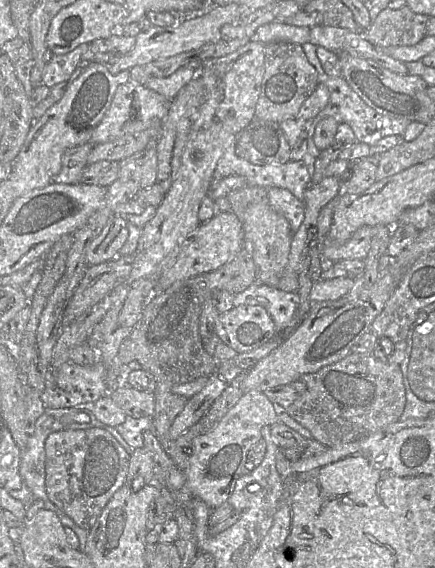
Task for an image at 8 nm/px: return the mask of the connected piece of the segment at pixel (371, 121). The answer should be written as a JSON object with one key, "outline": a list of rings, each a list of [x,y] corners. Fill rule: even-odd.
{"outline":[[[329,76],[322,82],[326,85],[326,87],[328,88],[330,92],[330,98],[329,98],[328,104],[315,118],[306,121],[306,126],[305,126],[305,130],[308,133],[308,151],[302,160],[305,162],[308,168],[308,171],[311,175],[311,181],[312,181],[312,176],[314,173],[314,166],[315,166],[316,160],[319,158],[320,153],[322,152],[322,150],[320,150],[315,144],[314,134],[315,134],[317,125],[324,118],[334,117],[339,123],[345,122],[346,124],[350,125],[350,127],[352,128],[355,134],[356,140],[358,142],[367,143],[370,146],[375,145],[380,139],[386,136],[391,136],[391,135],[403,136],[407,126],[412,122],[411,120],[408,120],[405,118],[388,116],[388,115],[378,112],[377,110],[369,106],[366,102],[364,102],[364,100],[349,86],[347,81],[342,76],[339,76],[339,77]]]}

